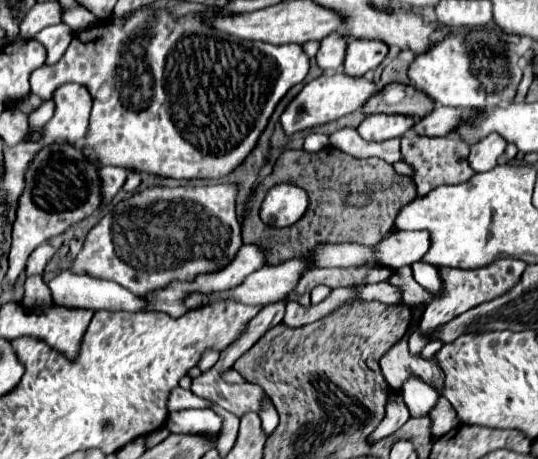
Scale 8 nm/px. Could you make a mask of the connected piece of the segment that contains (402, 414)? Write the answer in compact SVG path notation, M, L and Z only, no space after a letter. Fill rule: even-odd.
M401 393L391 395L391 397L389 397L389 403L387 403L387 411L385 411L383 421L381 421L381 423L377 425L377 429L367 437L367 441L377 443L377 441L389 437L389 435L395 433L409 417L411 417L411 415L409 415L409 411L407 411L407 407L405 407L405 403L403 403Z

